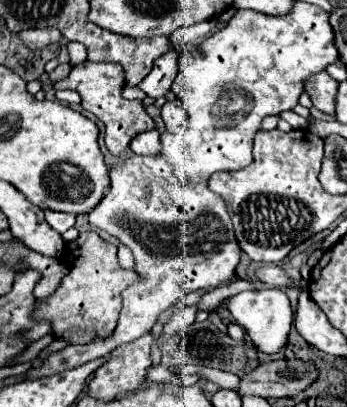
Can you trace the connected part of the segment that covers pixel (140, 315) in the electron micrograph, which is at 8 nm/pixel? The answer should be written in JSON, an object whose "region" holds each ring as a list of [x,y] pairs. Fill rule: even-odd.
{"region":[[[130,155],[112,165],[110,191],[88,215],[88,223],[114,235],[134,253],[134,271],[138,283],[124,289],[124,307],[110,337],[90,345],[68,345],[52,353],[42,369],[30,369],[28,379],[56,375],[92,359],[104,357],[116,347],[130,343],[152,331],[158,315],[180,303],[184,295],[226,283],[240,261],[240,247],[226,211],[224,199],[208,189],[208,181],[192,185],[188,181],[168,179],[168,159],[164,155]]]}

